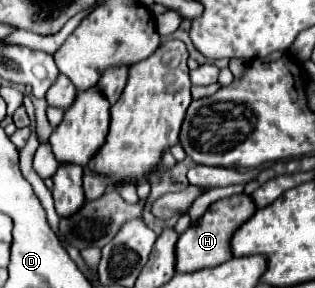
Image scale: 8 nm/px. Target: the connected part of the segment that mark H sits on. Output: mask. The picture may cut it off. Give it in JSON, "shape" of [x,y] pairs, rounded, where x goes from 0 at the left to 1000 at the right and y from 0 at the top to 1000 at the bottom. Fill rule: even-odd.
{"shape":[[[752,674],[733,688],[708,688],[708,694],[676,701],[651,729],[651,743],[568,819],[568,833],[556,847],[556,896],[562,896],[556,938],[562,944],[625,944],[638,931],[695,924],[714,903],[727,903],[733,896],[727,826],[803,736],[810,736],[803,694],[778,674]]]}

